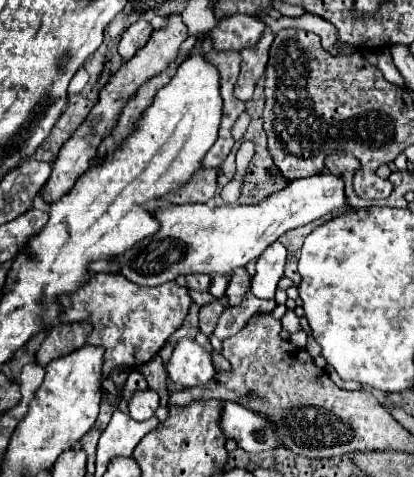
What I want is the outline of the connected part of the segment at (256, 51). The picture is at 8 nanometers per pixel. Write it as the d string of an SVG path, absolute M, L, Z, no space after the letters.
M266 30L254 46L242 50L242 70L240 70L240 76L234 86L234 94L238 100L242 100L242 102L250 100L250 94L254 92L254 84L264 74L272 40L274 40L274 34L270 30Z

